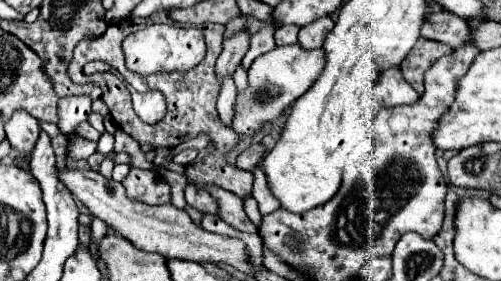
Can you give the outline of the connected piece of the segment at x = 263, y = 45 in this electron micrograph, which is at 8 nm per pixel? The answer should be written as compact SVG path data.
M269 22L263 30L251 34L249 52L245 54L245 58L243 58L243 62L241 62L241 66L243 66L245 70L251 66L251 62L253 62L257 56L261 56L261 54L265 54L265 52L269 52L269 50L275 48L275 40L273 40L275 28L277 28L277 26L275 26L273 22Z

